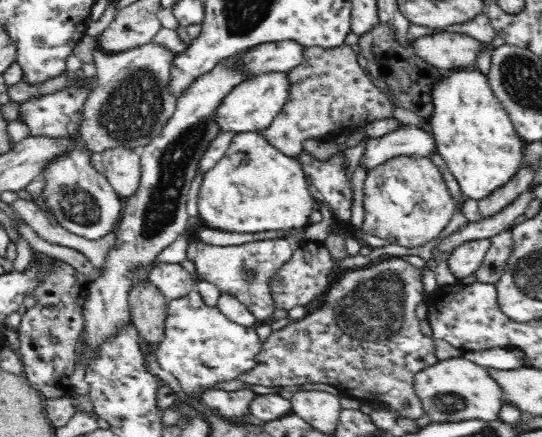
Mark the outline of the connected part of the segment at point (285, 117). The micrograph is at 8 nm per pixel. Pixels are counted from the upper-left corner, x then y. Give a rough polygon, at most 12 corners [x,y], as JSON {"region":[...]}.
{"region":[[308,46],[282,111],[257,132],[306,139],[393,117],[358,50]]}

